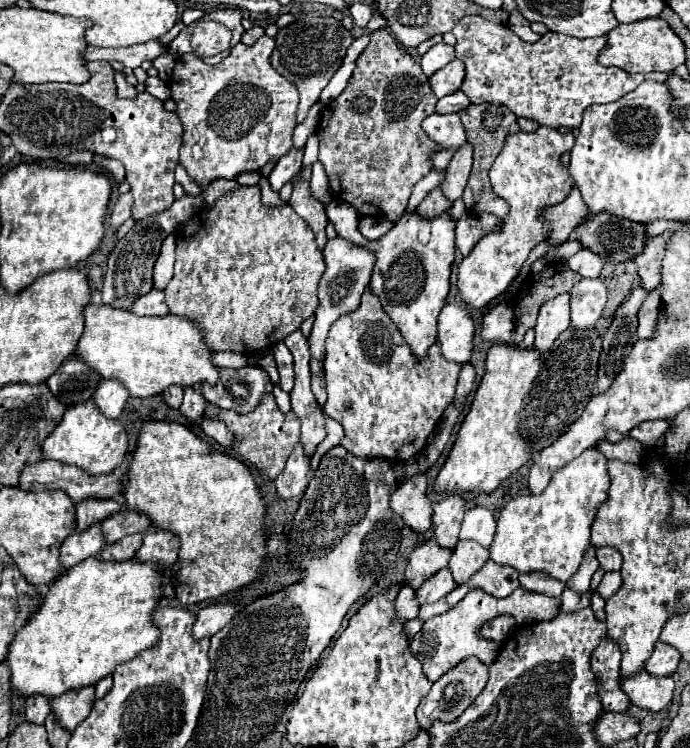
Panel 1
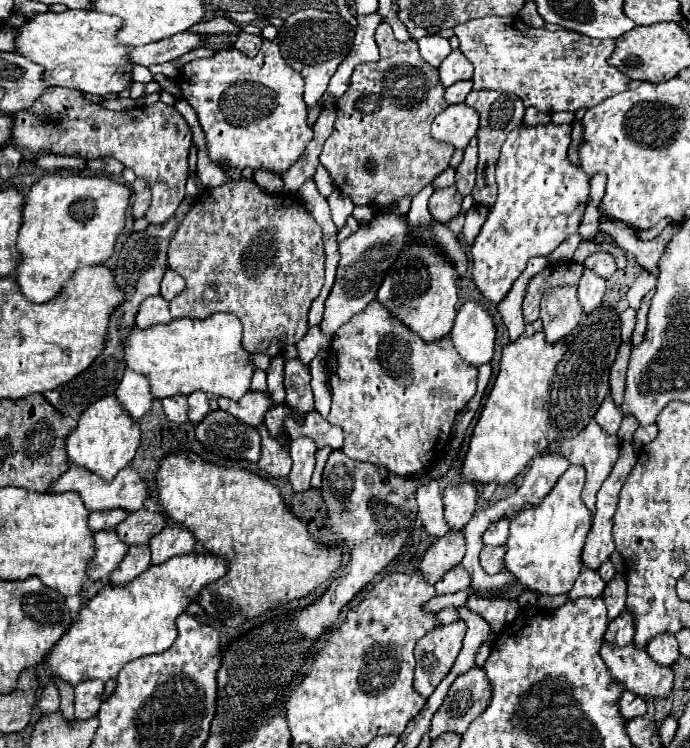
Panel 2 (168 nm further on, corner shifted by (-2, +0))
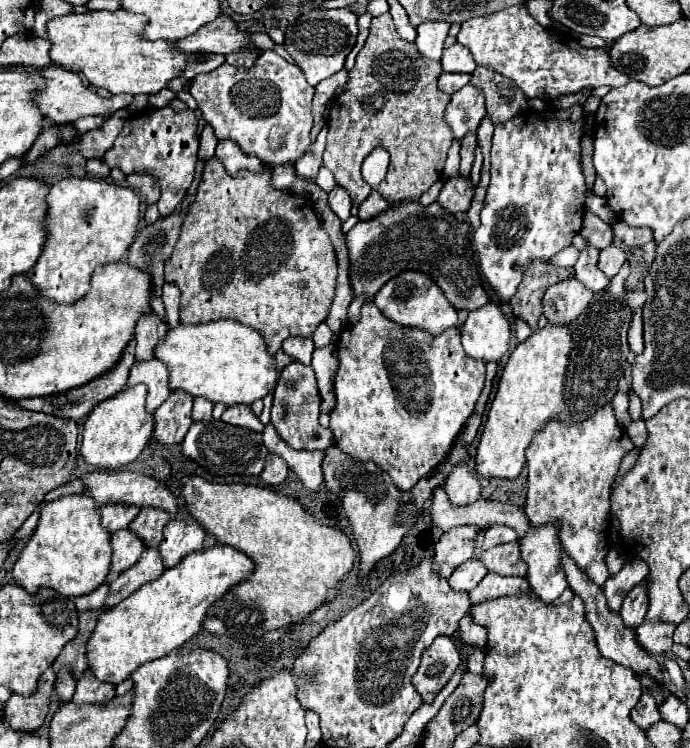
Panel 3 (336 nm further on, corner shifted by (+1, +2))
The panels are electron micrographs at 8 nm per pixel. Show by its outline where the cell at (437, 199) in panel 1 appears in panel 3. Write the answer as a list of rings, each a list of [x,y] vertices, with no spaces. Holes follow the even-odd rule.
[[[453,176],[445,182],[437,202],[451,214],[459,214],[459,212],[467,212],[469,204],[473,200],[473,192],[475,188],[471,186],[471,180],[465,176]]]

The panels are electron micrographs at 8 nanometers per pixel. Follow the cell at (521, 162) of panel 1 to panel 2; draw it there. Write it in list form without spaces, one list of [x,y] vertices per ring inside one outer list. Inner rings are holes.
[[[570,124],[516,126],[502,144],[496,164],[498,200],[490,208],[478,238],[472,244],[472,280],[480,294],[498,304],[534,256],[548,256],[568,234],[578,230],[590,192],[590,178],[568,162]]]

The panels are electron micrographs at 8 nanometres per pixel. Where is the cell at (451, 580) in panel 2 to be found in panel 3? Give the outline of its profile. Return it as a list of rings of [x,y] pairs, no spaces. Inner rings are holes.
[[[471,558],[471,560],[467,560],[465,564],[461,564],[461,566],[453,572],[453,576],[449,578],[449,584],[453,584],[455,590],[465,590],[465,592],[469,592],[469,590],[473,590],[473,588],[481,582],[481,578],[483,578],[487,572],[489,572],[489,570],[483,566],[483,562],[481,562],[479,558]]]

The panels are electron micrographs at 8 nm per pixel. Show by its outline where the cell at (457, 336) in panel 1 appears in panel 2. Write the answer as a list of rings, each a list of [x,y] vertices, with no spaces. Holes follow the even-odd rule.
[[[464,302],[454,318],[450,338],[460,358],[472,366],[486,364],[494,354],[494,320],[480,304]]]

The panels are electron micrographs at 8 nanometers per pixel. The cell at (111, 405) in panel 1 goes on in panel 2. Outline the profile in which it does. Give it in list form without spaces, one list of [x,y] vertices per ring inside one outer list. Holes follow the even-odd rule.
[[[130,368],[124,370],[124,376],[114,392],[118,404],[134,418],[138,420],[140,416],[144,416],[150,406],[152,406],[152,394],[150,394],[150,386],[148,380],[142,374],[132,372]]]

